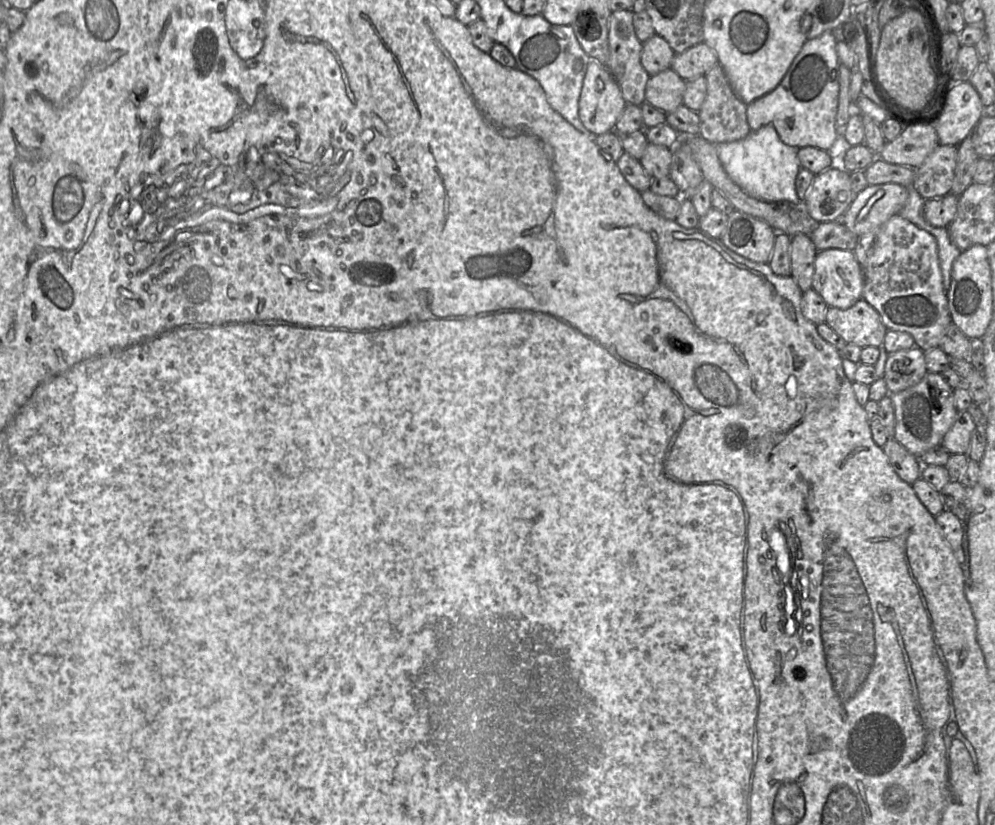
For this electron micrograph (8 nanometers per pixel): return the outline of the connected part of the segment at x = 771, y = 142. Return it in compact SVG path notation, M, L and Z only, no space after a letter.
M772 125L750 131L741 140L716 145L718 158L728 177L748 196L767 203L802 203L795 188L796 177L801 169L798 149L784 144Z

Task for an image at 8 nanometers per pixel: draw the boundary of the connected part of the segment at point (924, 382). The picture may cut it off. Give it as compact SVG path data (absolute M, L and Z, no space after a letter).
M928 371L916 385L898 393L888 394L891 396L895 410L894 439L917 457L921 457L931 448L941 444L958 412L954 403L953 390L940 373Z

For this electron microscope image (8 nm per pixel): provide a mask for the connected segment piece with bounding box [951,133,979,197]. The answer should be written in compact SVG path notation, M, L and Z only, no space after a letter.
M971 133L957 146L952 194L959 197L973 183L972 178L978 158Z

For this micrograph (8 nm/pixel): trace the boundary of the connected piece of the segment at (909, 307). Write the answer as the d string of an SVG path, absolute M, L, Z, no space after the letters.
M896 214L873 231L860 236L853 253L864 276L862 298L877 310L886 328L910 334L915 340L915 346L923 351L939 347L952 319L947 292L943 287L935 238Z

